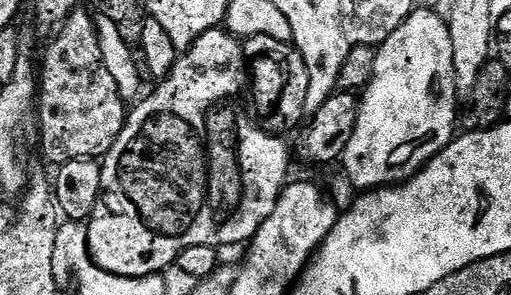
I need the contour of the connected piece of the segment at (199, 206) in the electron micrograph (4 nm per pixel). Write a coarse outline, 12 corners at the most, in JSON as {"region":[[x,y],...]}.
{"region":[[206,30],[102,157],[88,255],[120,276],[259,233],[288,148]]}

